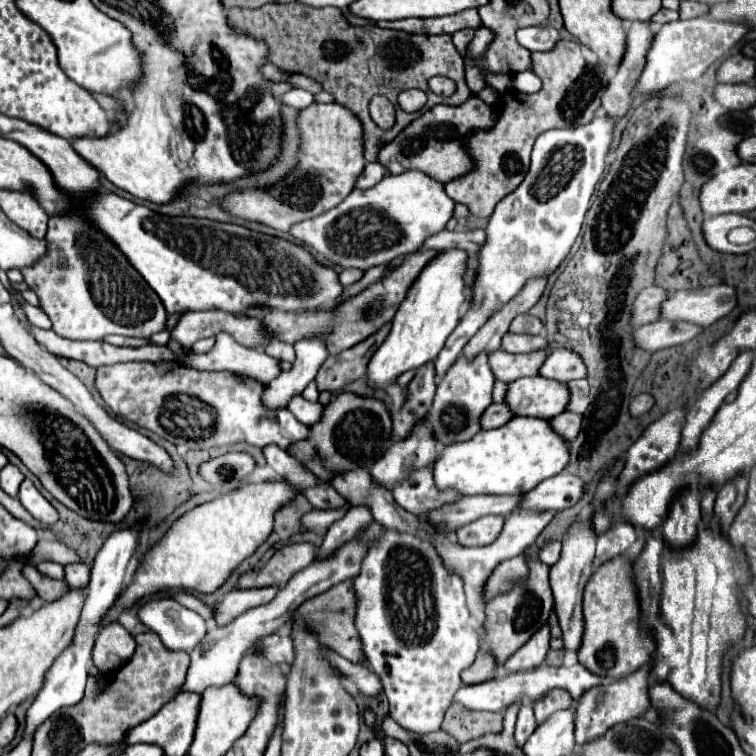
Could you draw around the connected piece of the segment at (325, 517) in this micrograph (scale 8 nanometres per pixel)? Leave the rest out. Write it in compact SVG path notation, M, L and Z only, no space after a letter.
M343 508L343 510L329 510L329 512L323 512L323 510L313 510L313 512L309 512L309 514L305 514L303 516L303 526L305 528L329 528L335 520L339 520L339 518L343 518L343 514L347 512L347 508Z

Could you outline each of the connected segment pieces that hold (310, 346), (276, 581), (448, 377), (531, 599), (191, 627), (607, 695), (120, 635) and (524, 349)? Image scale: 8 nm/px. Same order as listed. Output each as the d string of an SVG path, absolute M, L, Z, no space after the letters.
M319 338L299 340L295 344L295 352L297 360L289 374L279 374L269 384L265 384L261 400L269 410L287 408L291 398L299 396L305 390L305 386L315 378L323 360L329 356L325 342Z
M311 542L287 544L273 552L273 558L259 568L239 576L235 588L263 588L263 586L285 586L285 582L315 560L315 546Z
M479 354L473 362L469 362L467 358L461 356L449 368L449 372L437 384L433 408L429 410L429 414L425 418L425 422L429 422L429 428L433 430L433 434L437 434L437 442L441 442L441 444L465 442L481 430L481 422L479 422L481 414L493 402L493 398L491 398L493 384L495 384L495 378L489 368L487 354Z
M529 562L529 580L517 584L509 594L497 596L487 604L487 646L493 650L499 664L503 664L515 650L519 650L549 618L553 610L553 594L549 586L549 566L543 562Z
M171 598L141 604L137 618L141 624L157 632L169 650L195 648L207 634L207 622L197 612Z
M651 662L641 666L641 670L635 670L633 674L629 674L617 682L609 682L609 684L603 684L603 686L597 686L597 688L585 692L577 700L577 716L575 716L575 742L577 742L577 746L583 746L585 742L599 738L601 734L605 734L605 730L613 728L615 724L643 716L651 708L649 694L647 694L649 678L651 678Z
M109 622L101 628L95 646L93 646L93 662L103 674L115 674L129 662L135 650L133 636L119 624Z
M505 334L503 346L505 352L515 352L515 354L529 354L537 350L547 350L547 338L545 336L529 336L529 334Z

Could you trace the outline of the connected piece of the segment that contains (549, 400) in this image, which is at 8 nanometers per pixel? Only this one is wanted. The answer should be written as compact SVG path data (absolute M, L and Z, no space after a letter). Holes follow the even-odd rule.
M543 376L519 378L509 384L505 402L517 416L537 416L551 420L567 410L569 388L565 382L547 380ZM561 388L563 388L563 408L561 408Z

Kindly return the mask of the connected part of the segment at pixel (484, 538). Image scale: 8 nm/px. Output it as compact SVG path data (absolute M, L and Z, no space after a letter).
M485 516L479 518L477 522L465 524L457 530L457 540L463 546L485 546L491 544L499 532L503 530L503 516Z

